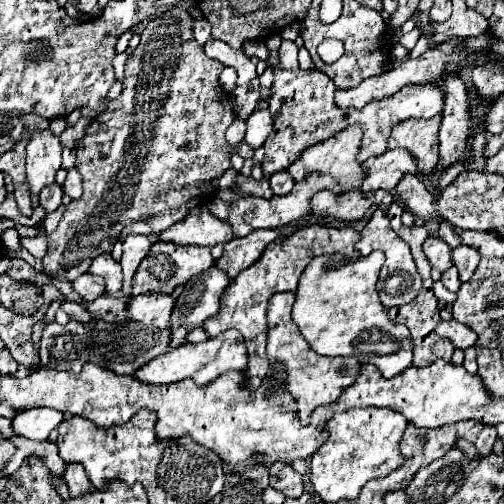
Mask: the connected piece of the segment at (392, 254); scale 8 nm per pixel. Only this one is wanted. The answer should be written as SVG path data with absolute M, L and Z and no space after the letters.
M376 210L372 214L372 218L366 222L364 230L362 230L362 238L360 242L355 245L356 250L361 256L368 256L373 250L382 250L386 254L386 262L380 270L380 276L378 276L378 294L380 294L380 300L386 308L392 308L392 306L402 306L402 304L408 304L410 300L416 298L416 294L420 292L422 288L422 278L420 274L416 272L416 264L414 260L410 258L410 248L408 244L388 226L388 220L384 216L382 210Z

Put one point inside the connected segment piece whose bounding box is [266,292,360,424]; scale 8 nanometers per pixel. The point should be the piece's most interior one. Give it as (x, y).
(313, 380)

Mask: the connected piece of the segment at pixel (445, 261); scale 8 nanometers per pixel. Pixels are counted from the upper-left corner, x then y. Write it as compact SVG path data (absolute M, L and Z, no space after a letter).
M430 236L426 242L424 242L424 254L426 258L430 260L430 266L438 272L446 272L450 266L452 266L452 258L450 258L450 246L446 242L442 242L440 238L434 238Z

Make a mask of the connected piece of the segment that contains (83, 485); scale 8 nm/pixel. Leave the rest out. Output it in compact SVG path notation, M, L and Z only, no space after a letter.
M66 464L62 480L66 482L70 496L80 496L80 492L90 492L92 484L80 464Z

